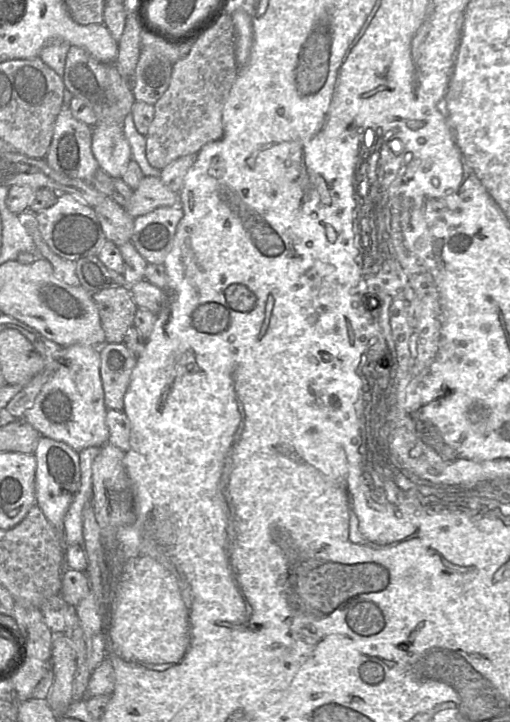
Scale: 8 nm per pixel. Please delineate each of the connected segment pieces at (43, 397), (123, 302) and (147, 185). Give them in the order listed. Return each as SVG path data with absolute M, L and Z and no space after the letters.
M81 344L62 348L58 368L24 414L24 419L41 436L64 442L77 452L109 442L99 349Z
M126 286L103 289L92 295L98 308L106 342L124 343L134 325L137 305L131 290Z
M144 176L126 208L133 218L152 212L159 207L179 206L180 195L166 186L160 177Z

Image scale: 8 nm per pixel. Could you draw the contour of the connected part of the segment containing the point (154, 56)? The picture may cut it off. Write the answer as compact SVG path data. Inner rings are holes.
M141 47L139 61L133 76L133 94L136 100L152 105L167 91L173 64L153 47Z

